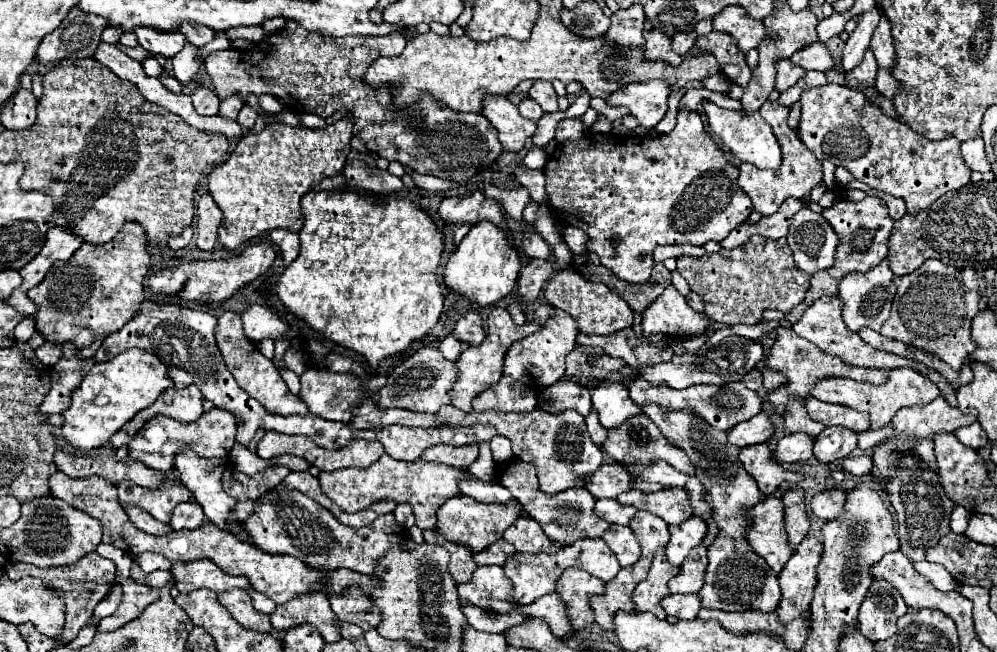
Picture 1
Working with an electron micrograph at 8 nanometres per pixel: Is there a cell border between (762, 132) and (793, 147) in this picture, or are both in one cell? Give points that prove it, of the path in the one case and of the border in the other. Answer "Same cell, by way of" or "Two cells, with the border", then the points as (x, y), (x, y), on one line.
Two cells, with the border (738, 163), (751, 163), (761, 170), (776, 170), (782, 164), (782, 152), (777, 137), (774, 135), (770, 124), (764, 121), (759, 112)

